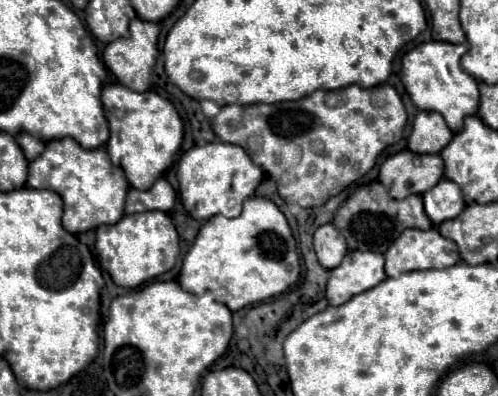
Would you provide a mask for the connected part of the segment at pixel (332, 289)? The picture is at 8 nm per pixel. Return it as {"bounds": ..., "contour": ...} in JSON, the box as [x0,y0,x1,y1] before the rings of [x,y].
{"bounds":[327,251,385,305],"contour":[[[349,251],[339,267],[331,269],[327,281],[329,305],[343,305],[353,295],[363,293],[385,279],[383,255],[373,251]]]}

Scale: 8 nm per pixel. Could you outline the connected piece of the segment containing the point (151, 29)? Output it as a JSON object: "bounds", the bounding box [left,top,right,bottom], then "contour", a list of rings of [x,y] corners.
{"bounds":[103,19,159,93],"contour":[[[133,19],[129,25],[129,35],[119,37],[105,47],[103,63],[119,79],[121,85],[125,85],[137,93],[143,93],[149,89],[149,77],[151,77],[155,57],[157,57],[157,37],[159,37],[159,25],[157,23]]]}

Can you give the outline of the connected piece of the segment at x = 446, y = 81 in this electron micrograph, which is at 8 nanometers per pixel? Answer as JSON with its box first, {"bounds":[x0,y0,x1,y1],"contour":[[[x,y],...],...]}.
{"bounds":[401,41,479,131],"contour":[[[429,41],[411,49],[403,55],[403,71],[401,81],[411,95],[417,109],[439,111],[451,131],[459,131],[463,127],[463,119],[467,115],[475,115],[479,107],[479,87],[477,81],[461,69],[461,57],[469,49],[467,43],[449,43],[449,41]]]}

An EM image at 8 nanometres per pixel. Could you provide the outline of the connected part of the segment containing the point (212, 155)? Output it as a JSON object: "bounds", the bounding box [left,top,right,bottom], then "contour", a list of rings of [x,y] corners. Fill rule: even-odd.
{"bounds":[177,141,263,221],"contour":[[[213,141],[185,151],[177,167],[181,203],[185,211],[197,221],[207,221],[217,213],[229,219],[237,217],[243,209],[243,201],[255,193],[263,177],[263,169],[251,161],[243,147],[223,141]]]}

